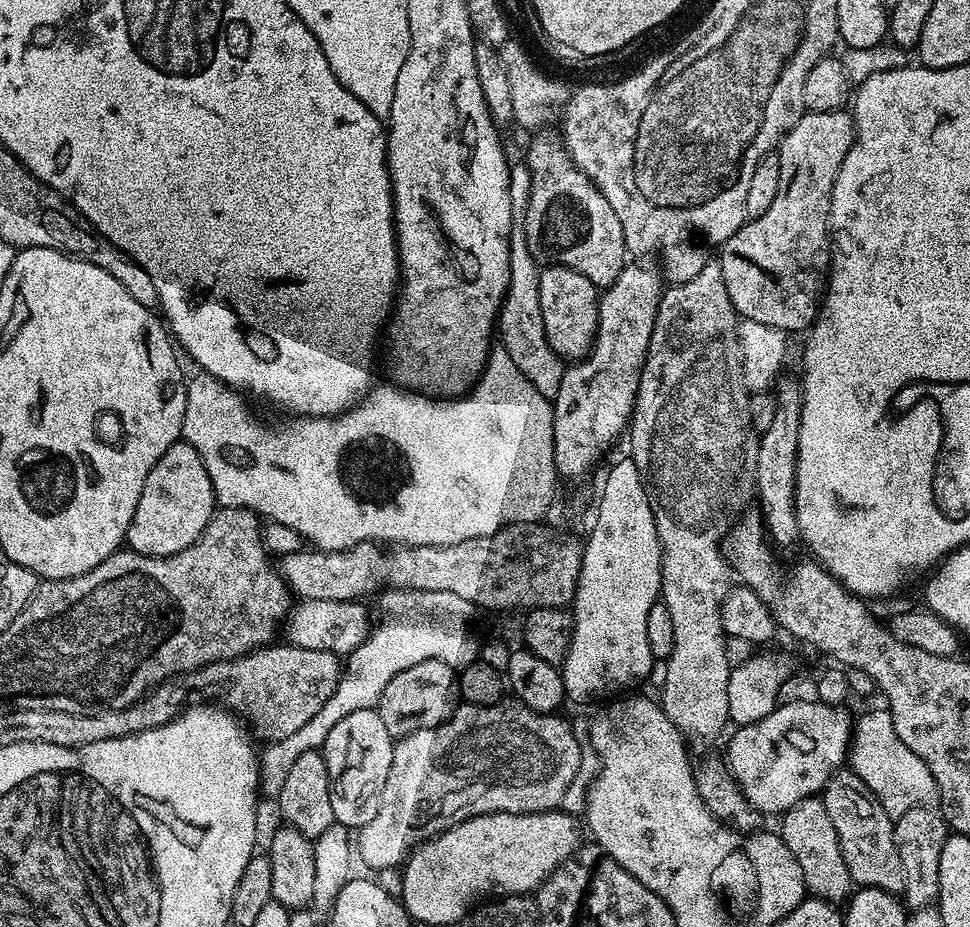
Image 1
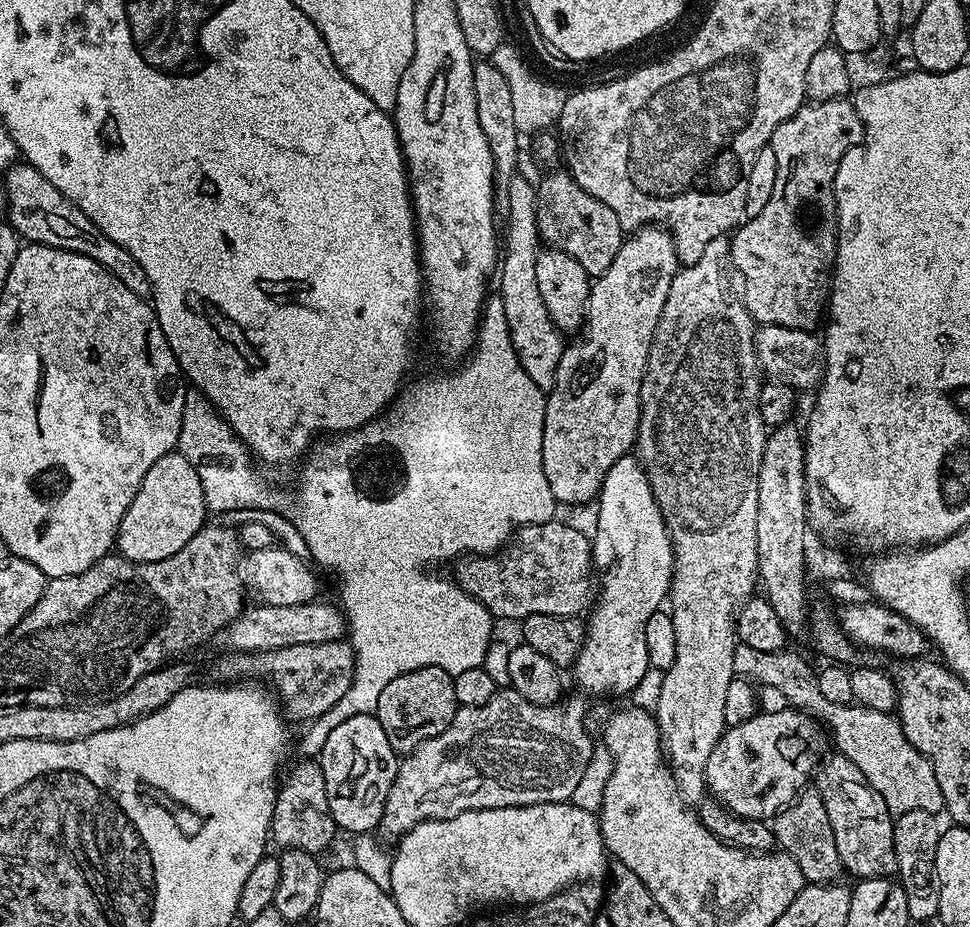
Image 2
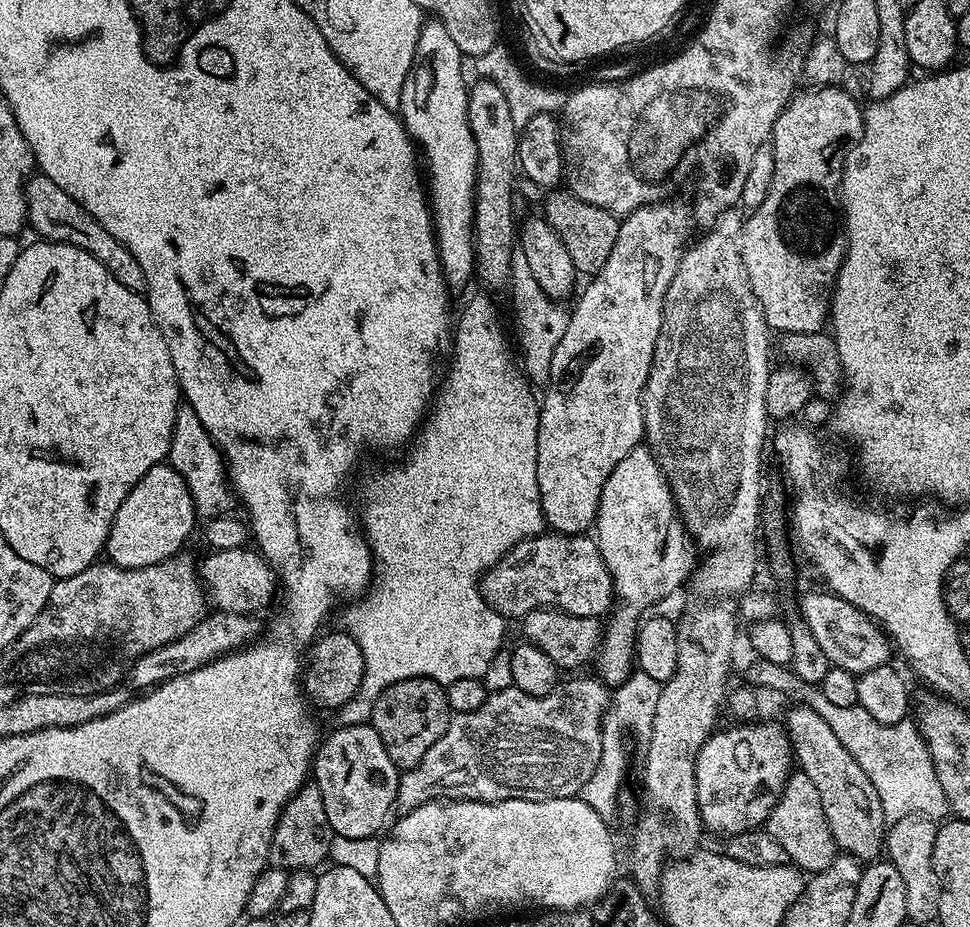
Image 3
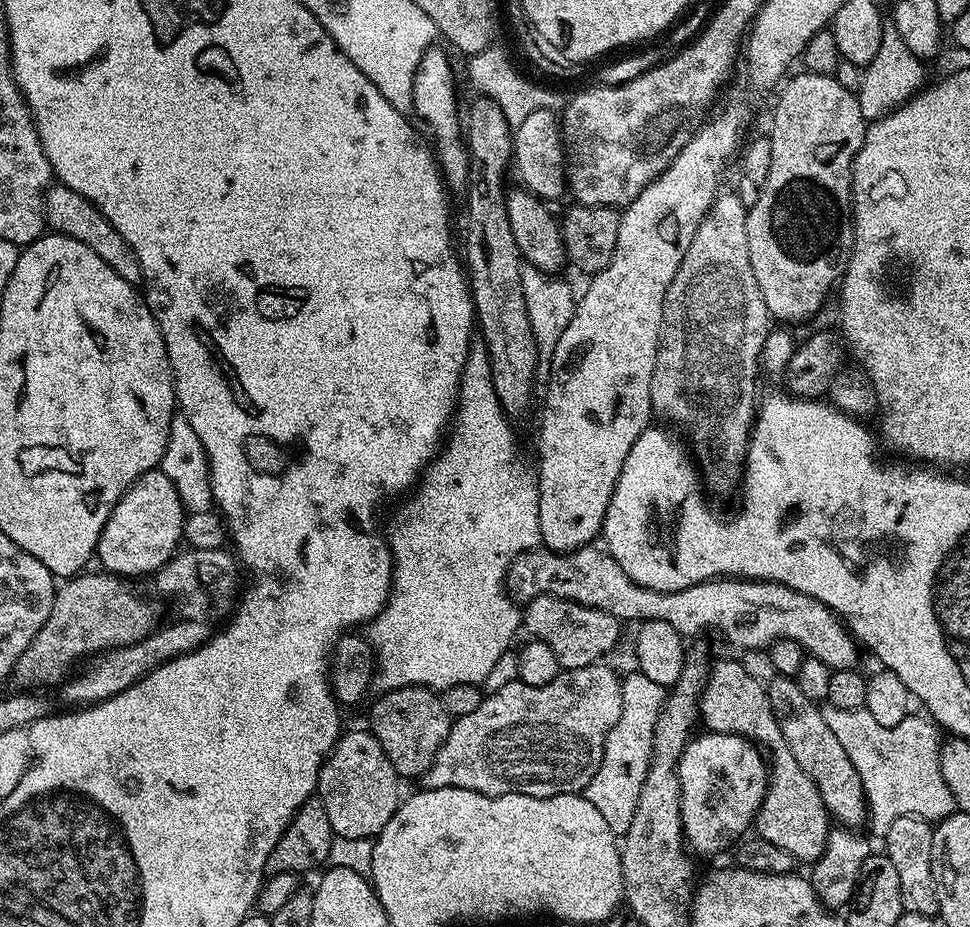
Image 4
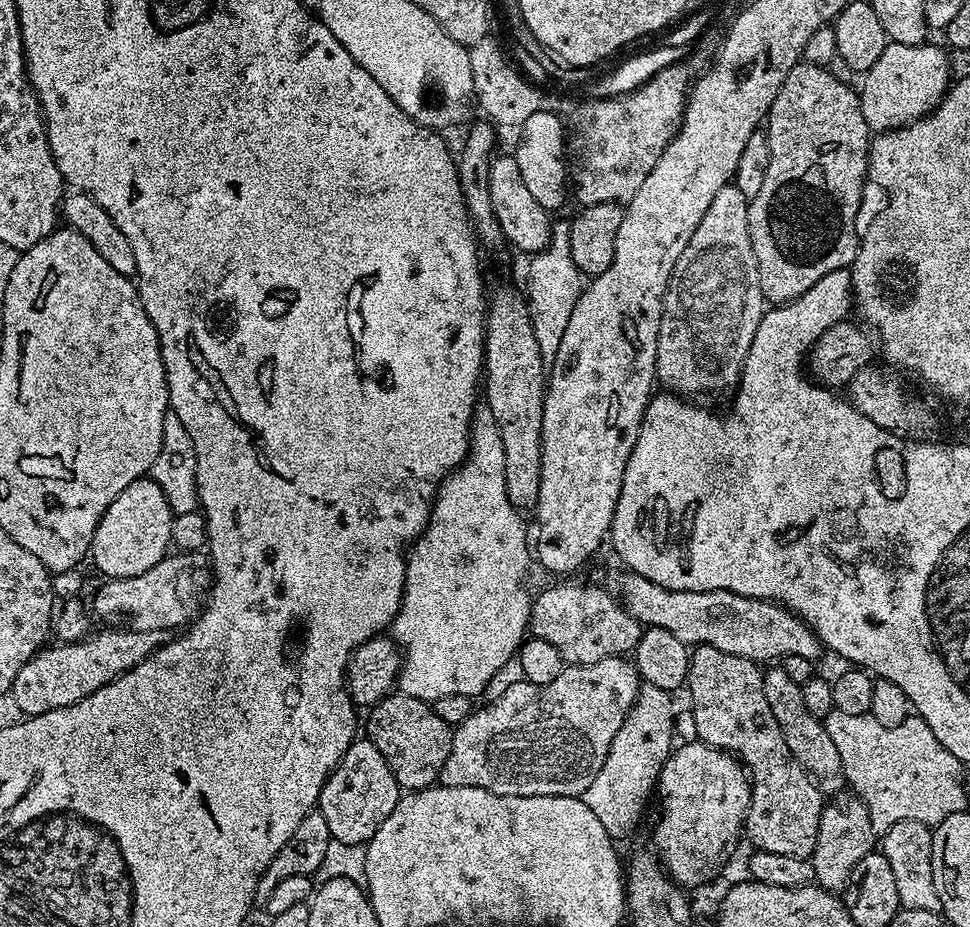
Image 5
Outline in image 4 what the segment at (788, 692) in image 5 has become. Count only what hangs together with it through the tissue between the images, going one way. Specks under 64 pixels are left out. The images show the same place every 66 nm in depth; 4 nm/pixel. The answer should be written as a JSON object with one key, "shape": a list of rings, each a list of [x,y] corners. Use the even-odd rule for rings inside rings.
{"shape":[[[776,674],[771,678],[773,680],[767,681],[766,684],[770,706],[780,722],[782,734],[790,746],[790,754],[794,754],[798,766],[806,770],[818,794],[822,794],[822,802],[829,817],[837,825],[853,830],[859,829],[859,824],[868,820],[868,799],[864,793],[862,778],[858,778],[858,770],[854,770],[854,762],[850,762],[846,749],[843,748],[842,742],[838,742],[834,730],[826,726],[821,705],[806,698],[806,694],[798,690],[793,677]]]}

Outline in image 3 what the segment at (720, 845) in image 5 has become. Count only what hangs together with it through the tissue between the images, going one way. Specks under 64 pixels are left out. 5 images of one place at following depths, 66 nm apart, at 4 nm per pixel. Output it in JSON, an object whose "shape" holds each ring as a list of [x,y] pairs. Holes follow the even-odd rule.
{"shape":[[[744,722],[740,728],[717,730],[708,737],[696,760],[696,785],[700,803],[700,824],[703,827],[717,828],[724,838],[738,834],[742,830],[757,827],[756,820],[767,821],[772,805],[778,802],[780,790],[786,786],[790,775],[790,741],[787,731],[776,724]]]}

